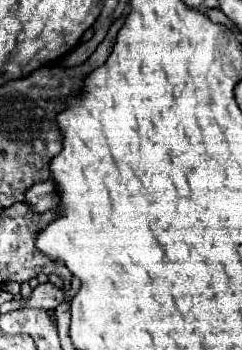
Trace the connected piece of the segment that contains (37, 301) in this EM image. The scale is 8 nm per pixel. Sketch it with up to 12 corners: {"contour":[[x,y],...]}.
{"contour":[[53,283],[37,285],[23,307],[57,307],[65,299]]}

